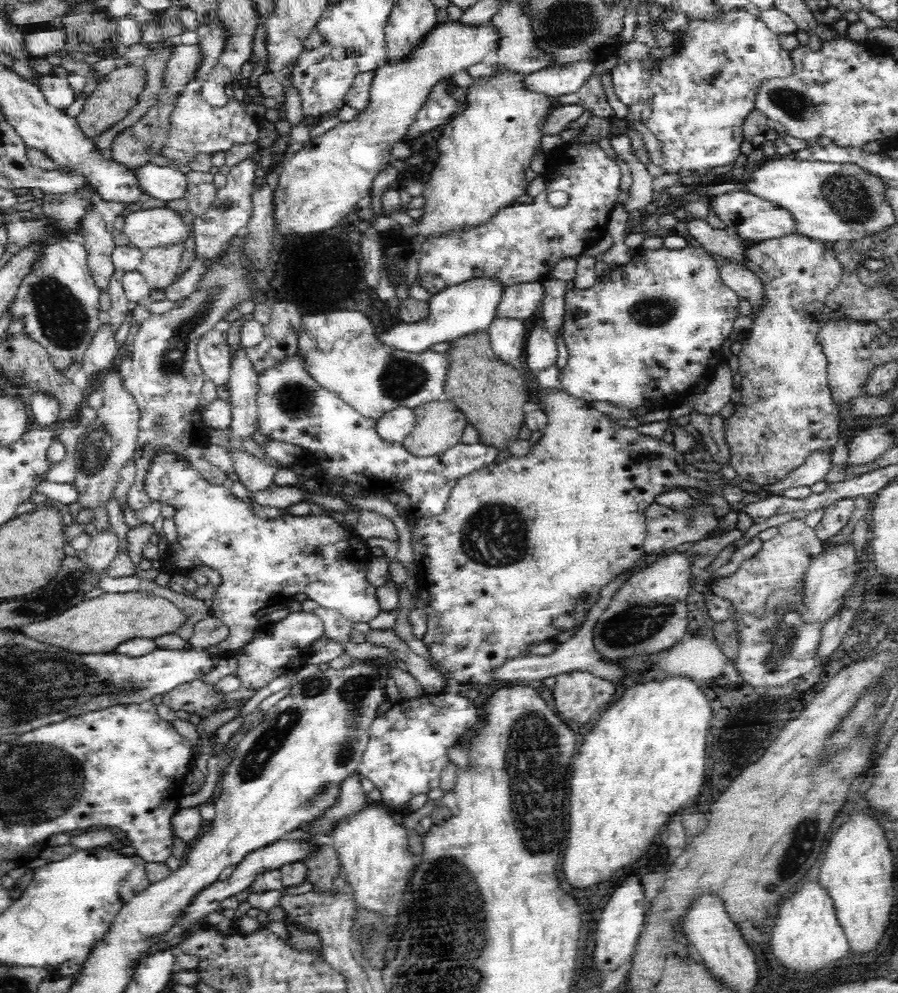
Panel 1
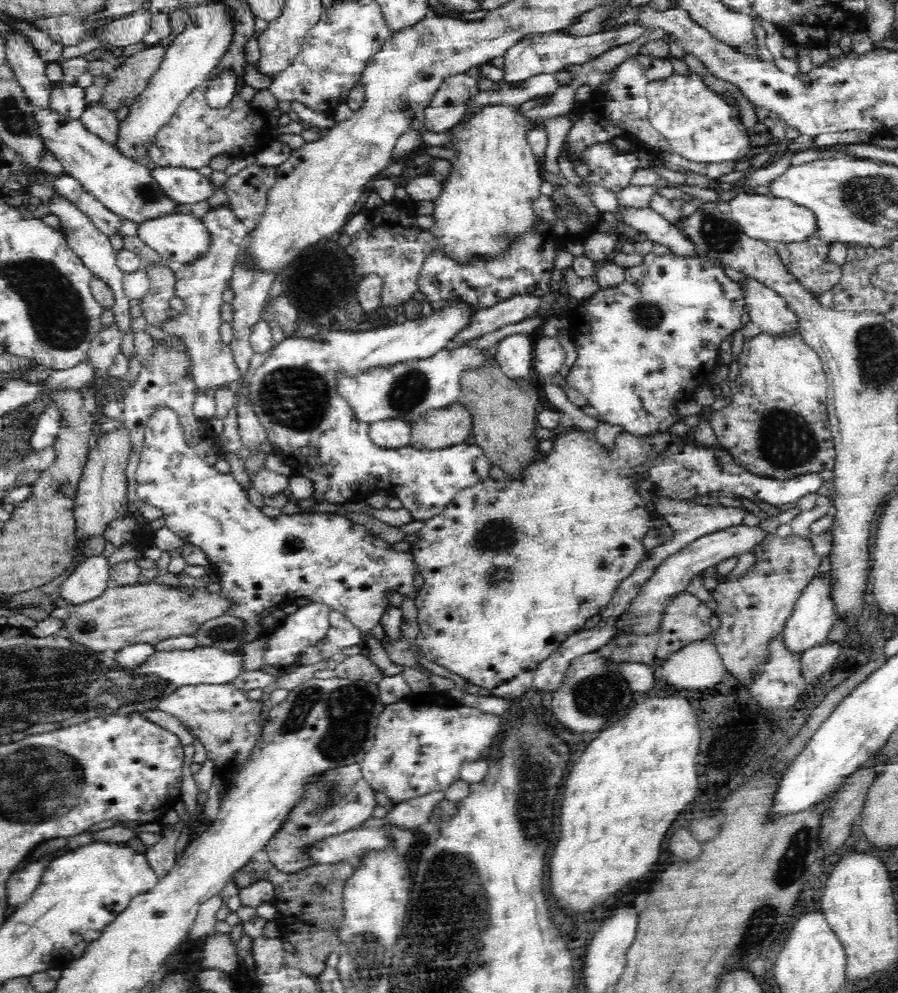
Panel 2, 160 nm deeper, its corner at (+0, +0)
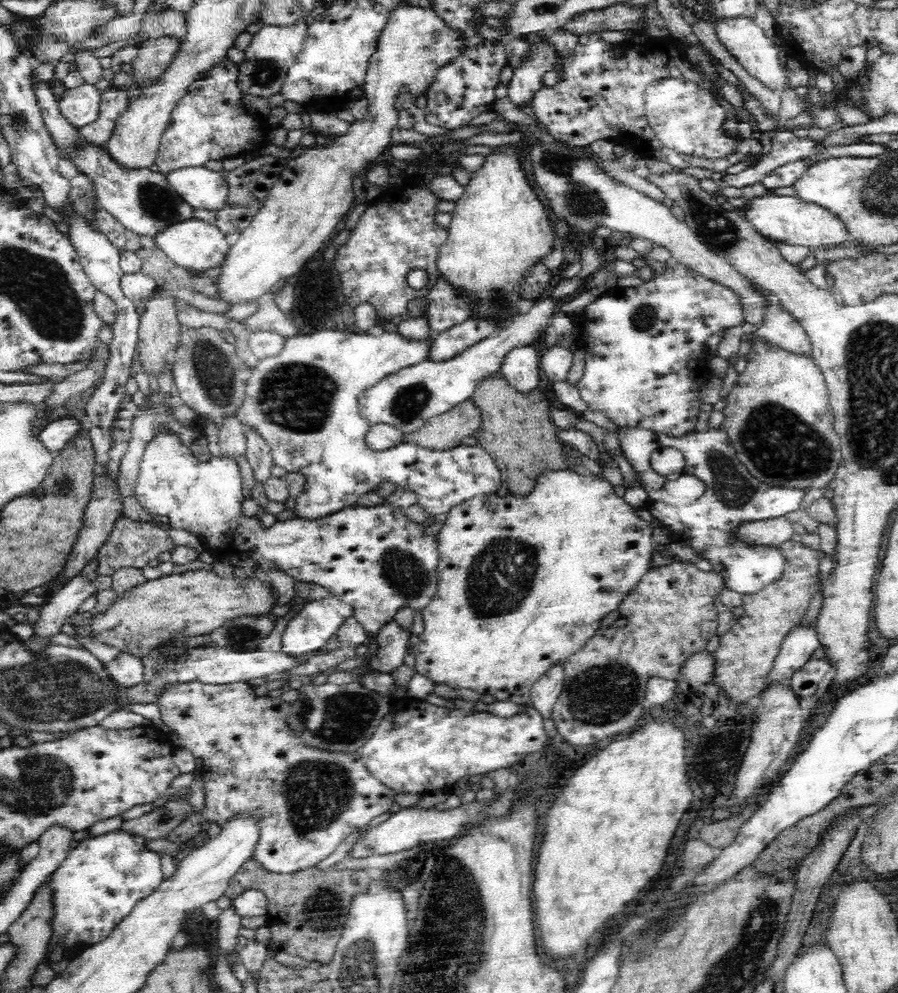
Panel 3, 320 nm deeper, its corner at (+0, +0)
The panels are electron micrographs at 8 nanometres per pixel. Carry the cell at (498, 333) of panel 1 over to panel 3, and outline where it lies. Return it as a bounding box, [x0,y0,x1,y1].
[500,344,540,392]

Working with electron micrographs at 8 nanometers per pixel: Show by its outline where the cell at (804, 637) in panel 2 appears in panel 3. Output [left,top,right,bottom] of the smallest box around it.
[767,621,819,685]

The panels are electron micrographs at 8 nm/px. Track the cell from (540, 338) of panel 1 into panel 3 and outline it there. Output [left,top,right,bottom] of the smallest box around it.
[539,344,573,382]

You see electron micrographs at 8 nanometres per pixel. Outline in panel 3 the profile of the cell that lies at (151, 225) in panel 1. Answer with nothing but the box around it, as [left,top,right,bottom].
[154,218,231,270]

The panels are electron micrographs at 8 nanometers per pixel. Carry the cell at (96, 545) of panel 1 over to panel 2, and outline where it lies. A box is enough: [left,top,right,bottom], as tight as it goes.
[56,553,109,606]

